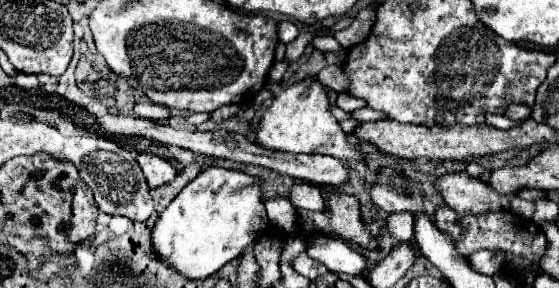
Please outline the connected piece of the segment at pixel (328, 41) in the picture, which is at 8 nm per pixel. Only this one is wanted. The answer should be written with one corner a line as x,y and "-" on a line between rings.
331,35
316,37
312,40
312,45
320,51
334,51
334,53
344,53
344,49
338,45
338,41

